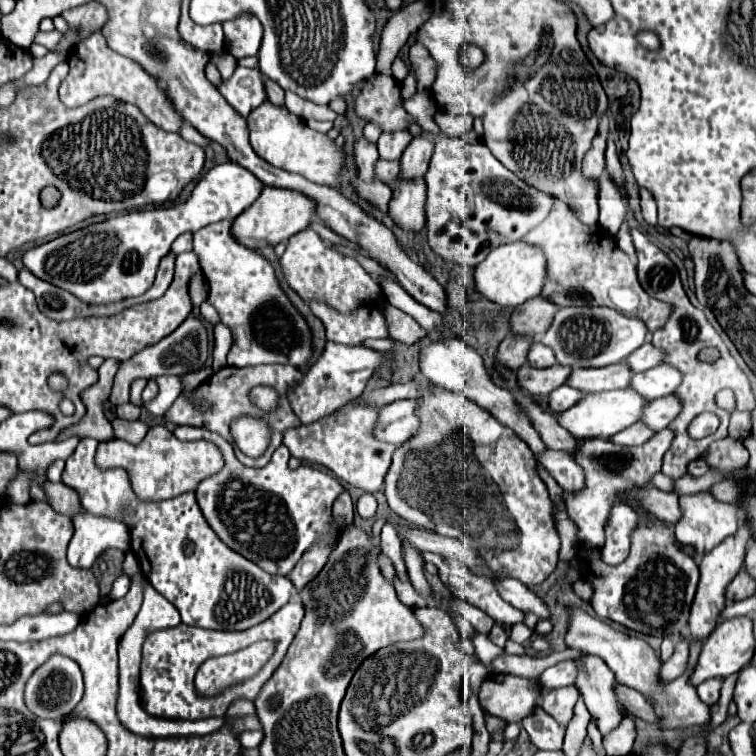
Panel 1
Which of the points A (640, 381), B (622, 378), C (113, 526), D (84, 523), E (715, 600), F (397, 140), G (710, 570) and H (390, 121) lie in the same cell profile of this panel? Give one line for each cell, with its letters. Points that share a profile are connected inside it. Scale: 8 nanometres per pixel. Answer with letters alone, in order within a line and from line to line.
A
B
C D
E G
F
H

